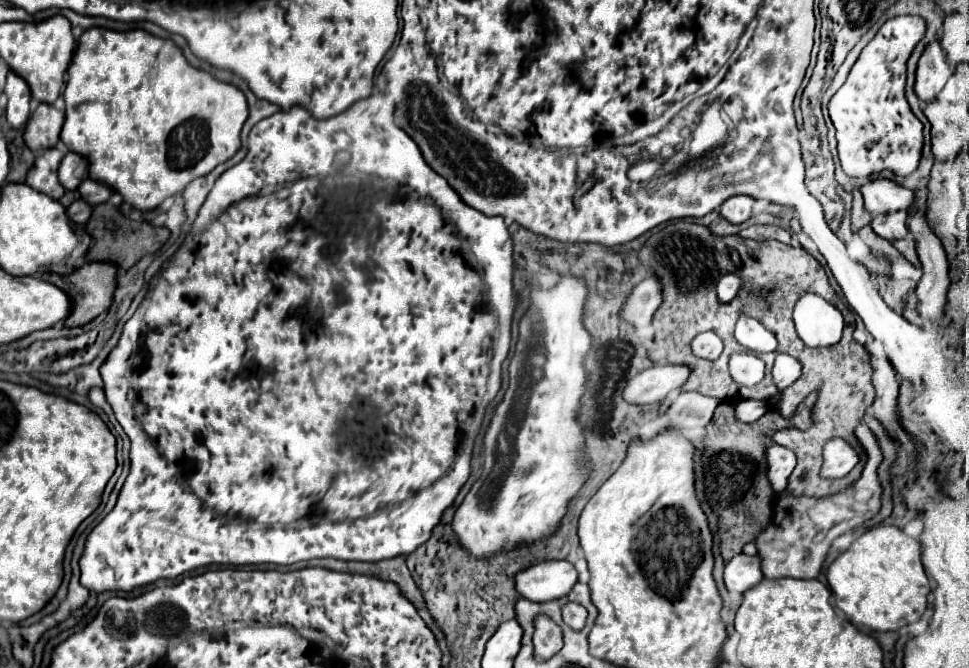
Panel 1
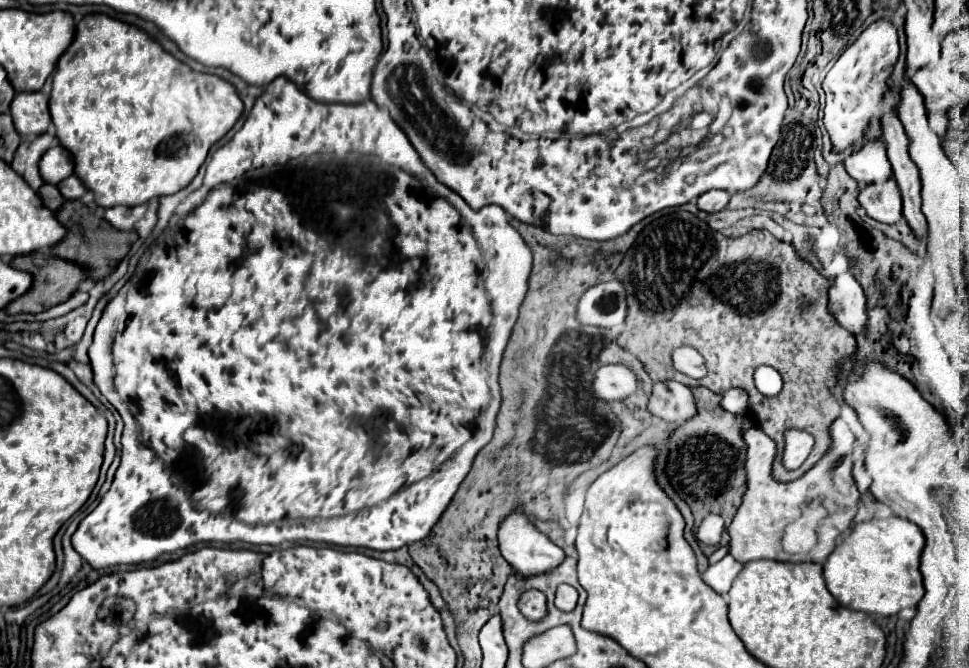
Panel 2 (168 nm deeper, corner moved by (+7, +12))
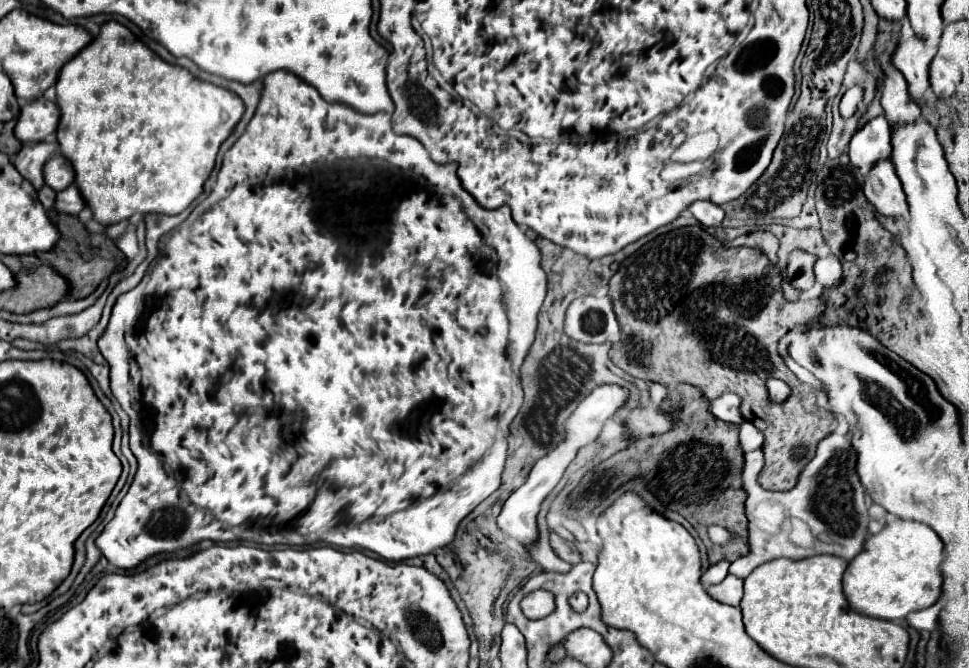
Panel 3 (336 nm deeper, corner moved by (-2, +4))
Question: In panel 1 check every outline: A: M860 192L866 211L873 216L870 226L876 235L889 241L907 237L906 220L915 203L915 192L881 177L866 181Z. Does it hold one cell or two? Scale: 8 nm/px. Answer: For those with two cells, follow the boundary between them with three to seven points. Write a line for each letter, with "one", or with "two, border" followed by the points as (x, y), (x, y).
A: two, border (907, 212), (897, 210), (873, 217)

